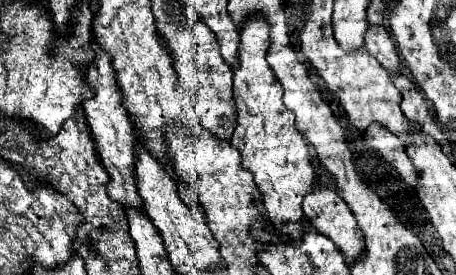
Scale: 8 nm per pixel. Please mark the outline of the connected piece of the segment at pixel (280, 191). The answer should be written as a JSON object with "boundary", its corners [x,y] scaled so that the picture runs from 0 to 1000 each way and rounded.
{"boundary":[[[546,65],[533,102],[529,102],[529,153],[524,153],[524,240],[511,255],[511,356],[520,378],[520,465],[511,480],[507,502],[507,531],[515,531],[529,560],[529,589],[533,611],[550,618],[550,633],[559,640],[559,662],[577,705],[572,735],[577,756],[594,800],[594,815],[603,822],[603,836],[621,858],[629,858],[634,873],[647,873],[656,858],[664,858],[669,844],[669,778],[664,778],[664,720],[673,698],[686,691],[686,655],[691,655],[691,618],[682,604],[678,582],[678,531],[664,502],[664,487],[656,487],[656,473],[647,465],[647,415],[638,415],[625,385],[621,385],[621,320],[607,298],[607,284],[599,276],[590,233],[586,233],[586,182],[590,182],[590,87],[577,80],[577,65]]]}

